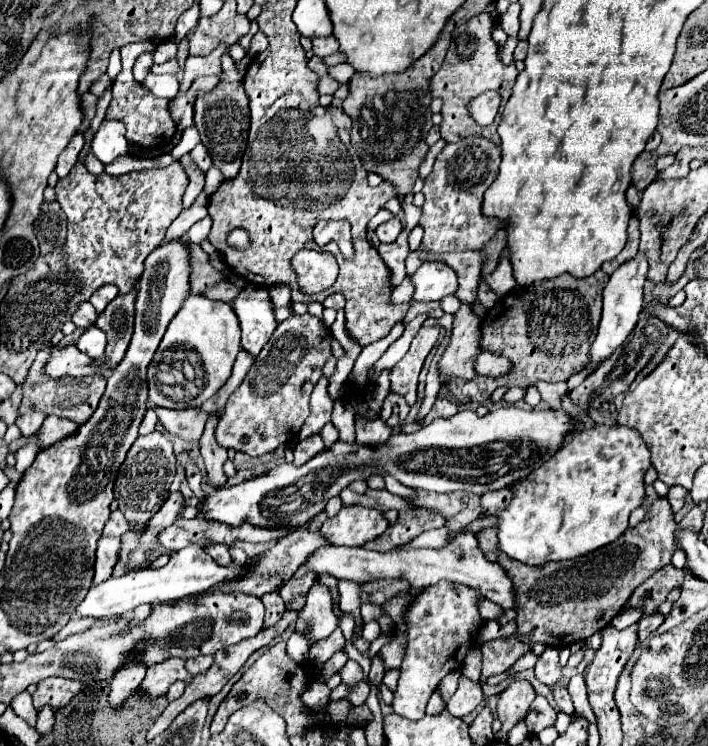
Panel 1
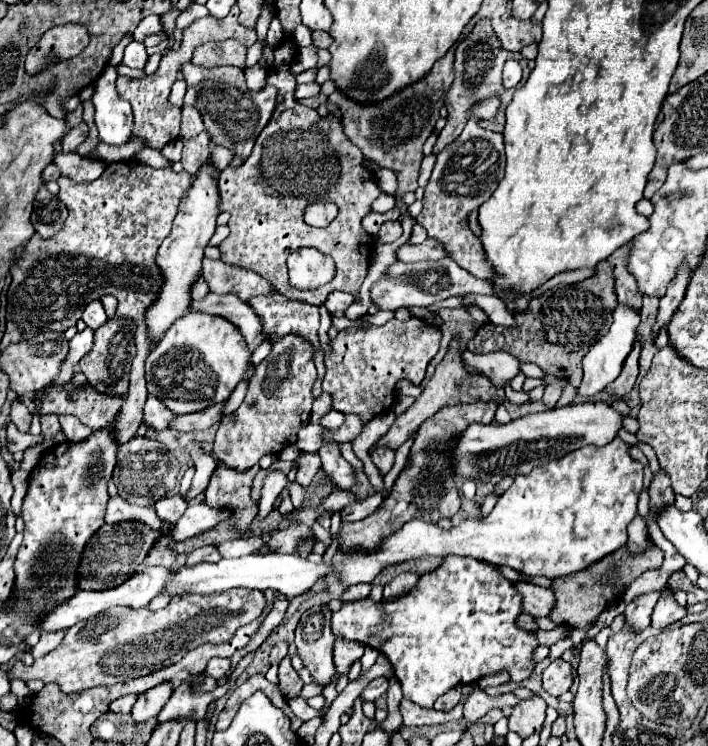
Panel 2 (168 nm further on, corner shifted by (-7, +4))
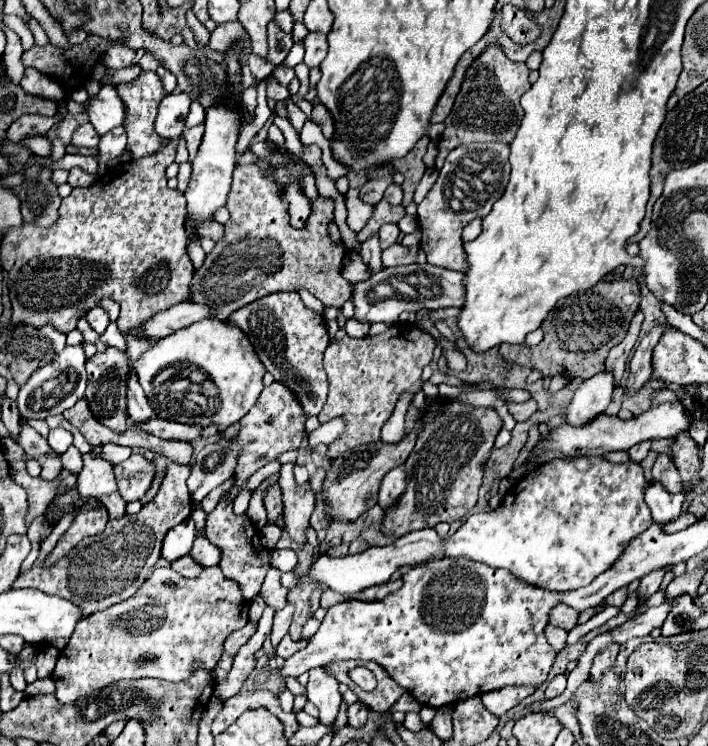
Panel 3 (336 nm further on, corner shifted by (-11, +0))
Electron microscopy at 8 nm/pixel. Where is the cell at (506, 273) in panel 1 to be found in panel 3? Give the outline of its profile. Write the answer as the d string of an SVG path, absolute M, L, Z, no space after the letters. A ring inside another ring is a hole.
M492 141L492 143L468 143L468 145L458 145L456 149L450 151L450 155L444 161L444 167L440 169L438 181L434 183L434 187L428 191L428 195L424 197L424 201L418 205L418 221L420 221L420 229L422 229L422 241L420 247L428 257L428 263L438 265L438 267L446 267L446 269L454 269L454 271L468 271L468 261L466 261L466 251L464 251L464 241L462 241L462 229L476 217L486 217L492 209L492 205L502 197L508 177L510 177L510 163L508 163L508 153L510 147L506 143L500 141ZM458 181L464 181L472 195L466 195L460 187Z

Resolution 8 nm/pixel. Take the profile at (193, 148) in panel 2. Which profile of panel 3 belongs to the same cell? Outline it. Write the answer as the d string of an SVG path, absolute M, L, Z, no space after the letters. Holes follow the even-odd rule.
M200 125L200 127L192 127L192 129L184 129L184 133L182 133L182 137L186 137L186 143L188 143L188 153L190 153L190 157L188 157L188 161L192 163L192 159L196 157L196 153L198 153L198 147L200 147L200 143L202 143L202 135L204 135L204 127Z

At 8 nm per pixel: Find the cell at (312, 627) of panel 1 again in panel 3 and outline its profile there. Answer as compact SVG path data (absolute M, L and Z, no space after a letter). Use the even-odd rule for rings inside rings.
M324 667L310 669L310 681L306 685L308 689L308 701L314 703L320 709L320 723L332 725L342 701L342 693L338 691L338 681L332 675L332 671Z

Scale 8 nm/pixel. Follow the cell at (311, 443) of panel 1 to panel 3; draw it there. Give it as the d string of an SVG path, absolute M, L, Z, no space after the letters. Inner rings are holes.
M293 463L283 464L278 478L284 503L284 515L282 515L282 517L284 517L284 523L286 523L286 531L288 531L288 535L290 535L294 541L298 541L298 543L306 543L304 529L308 527L308 523L310 523L310 515L312 515L312 511L314 511L314 493L312 493L312 489L310 489L310 483L306 483L306 485L296 488L293 473L287 473L287 464Z

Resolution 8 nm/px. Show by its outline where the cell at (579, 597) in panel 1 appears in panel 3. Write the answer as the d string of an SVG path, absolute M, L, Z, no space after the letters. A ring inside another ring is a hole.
M660 453L660 455L656 457L652 475L654 475L654 479L656 479L658 483L664 485L666 491L682 493L682 481L680 481L680 475L678 475L678 469L676 469L676 465L672 463L672 459L670 459L666 453Z

